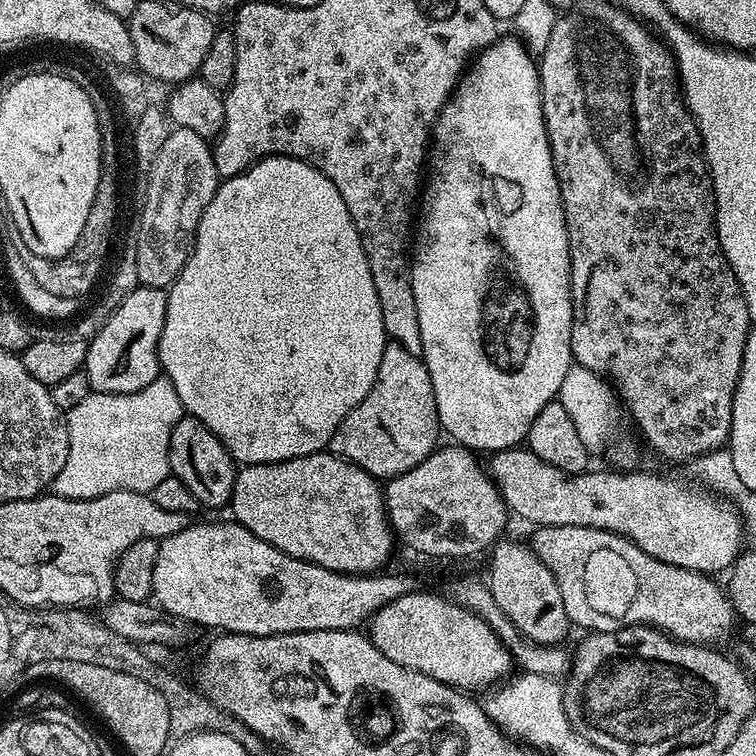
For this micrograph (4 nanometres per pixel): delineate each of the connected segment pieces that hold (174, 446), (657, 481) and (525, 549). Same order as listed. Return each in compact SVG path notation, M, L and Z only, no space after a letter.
M187 414L180 419L178 426L174 426L174 431L170 433L168 453L171 475L186 482L190 494L198 498L201 506L205 509L220 508L231 501L238 465L226 450L226 446L222 446L219 438L202 421Z
M527 446L491 453L489 460L492 461L487 461L486 467L509 513L513 517L521 516L529 520L532 526L586 526L606 530L634 542L634 546L646 550L652 558L658 558L670 566L705 574L727 573L742 553L740 543L746 540L746 533L740 509L733 501L699 483L687 484L684 480L671 480L656 472L634 472L636 470L563 472L558 466L550 466L550 462L542 462L542 458L538 458L538 454L531 452Z
M508 539L498 540L490 550L488 585L494 600L528 640L535 644L560 644L570 629L566 606L562 602L562 590L558 590L554 574L550 574L546 564L527 543Z

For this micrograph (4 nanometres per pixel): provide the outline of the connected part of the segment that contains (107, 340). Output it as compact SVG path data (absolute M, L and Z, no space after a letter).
M138 286L110 314L110 318L98 330L98 334L88 341L88 353L84 359L82 371L90 378L93 392L109 392L110 394L130 394L150 386L154 378L162 374L160 366L160 339L162 326L166 322L166 306L168 294L162 288L145 288Z

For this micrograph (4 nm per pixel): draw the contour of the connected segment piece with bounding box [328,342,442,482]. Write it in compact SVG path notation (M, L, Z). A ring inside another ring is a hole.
M389 342L382 350L378 378L370 394L342 418L338 430L328 439L328 448L332 455L349 460L377 480L387 482L393 476L406 474L406 470L414 470L418 462L426 462L441 443L440 436L434 386L423 359L410 354L406 346Z

